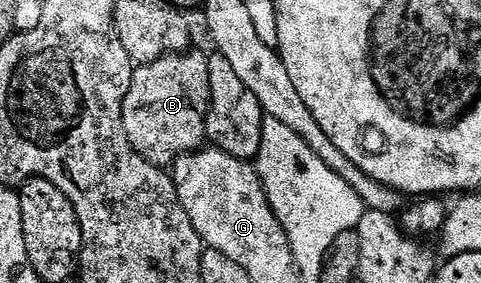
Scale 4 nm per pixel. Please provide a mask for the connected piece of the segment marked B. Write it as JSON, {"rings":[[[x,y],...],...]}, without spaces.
{"rings":[[[193,49],[186,53],[165,54],[152,63],[140,66],[131,76],[131,88],[123,98],[125,137],[129,137],[129,145],[133,145],[135,153],[157,169],[170,168],[176,159],[204,146],[207,139],[207,108],[211,102],[207,61],[206,54]]]}

